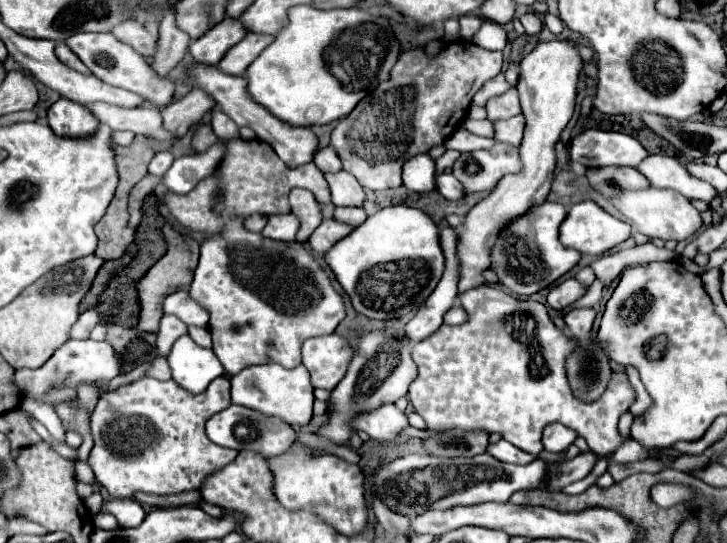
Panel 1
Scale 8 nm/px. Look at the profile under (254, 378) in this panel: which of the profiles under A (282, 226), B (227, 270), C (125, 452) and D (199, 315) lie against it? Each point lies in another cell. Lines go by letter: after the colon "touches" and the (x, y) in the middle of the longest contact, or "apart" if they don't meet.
A: apart
B: touches (267, 363)
C: touches (230, 391)
D: apart

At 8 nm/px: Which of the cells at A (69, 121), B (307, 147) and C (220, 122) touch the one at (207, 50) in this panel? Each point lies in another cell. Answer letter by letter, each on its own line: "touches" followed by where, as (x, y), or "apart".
A: apart
B: touches (206, 64)
C: apart

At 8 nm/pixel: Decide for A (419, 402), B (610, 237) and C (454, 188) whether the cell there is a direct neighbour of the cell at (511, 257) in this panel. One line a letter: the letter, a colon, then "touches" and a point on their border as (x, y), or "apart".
A: touches (511, 292)
B: touches (559, 236)
C: apart

